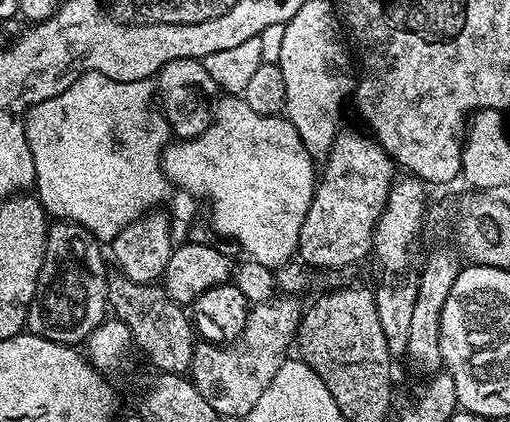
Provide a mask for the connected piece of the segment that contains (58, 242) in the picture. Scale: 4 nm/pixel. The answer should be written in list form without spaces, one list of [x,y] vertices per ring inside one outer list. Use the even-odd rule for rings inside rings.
[[[56,219],[49,224],[42,271],[36,280],[36,293],[28,308],[27,332],[60,345],[76,347],[87,342],[88,336],[103,323],[110,309],[110,273],[104,270],[104,257],[100,249],[101,242],[76,221]]]

